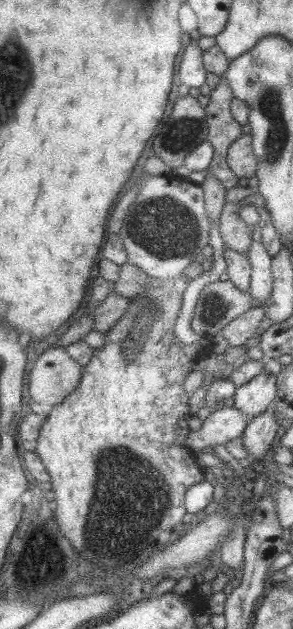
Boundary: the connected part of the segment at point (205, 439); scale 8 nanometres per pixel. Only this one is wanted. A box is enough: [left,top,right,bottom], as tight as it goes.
[185,406,247,453]

